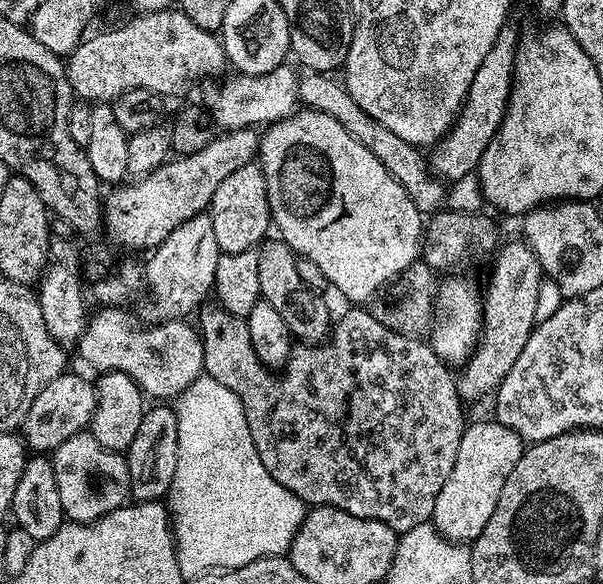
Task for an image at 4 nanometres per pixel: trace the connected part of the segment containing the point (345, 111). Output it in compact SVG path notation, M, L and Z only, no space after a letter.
M330 73L303 74L298 81L299 104L303 108L336 117L336 121L340 121L340 125L344 125L344 129L348 129L348 133L352 133L352 137L356 137L356 141L360 141L360 145L364 145L364 149L368 149L368 153L372 153L372 157L376 157L376 161L380 161L380 165L384 165L384 169L388 169L388 173L392 173L392 177L400 181L400 185L408 193L408 197L412 197L418 211L433 213L443 210L447 188L443 180L431 171L427 156L419 148L404 141L404 137L396 137L392 129L380 125L376 117L368 117L368 113L364 113L364 109L360 109L356 101L352 101L345 86L339 80L337 83L334 78Z

